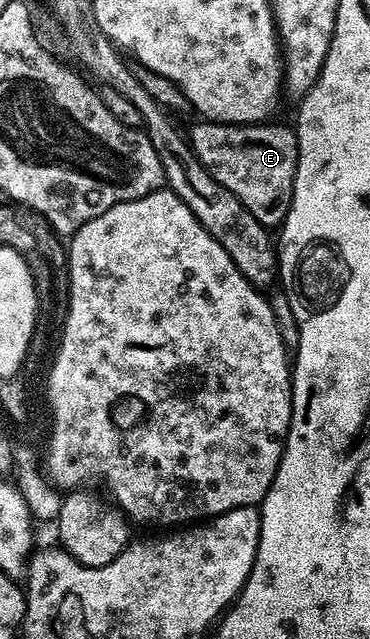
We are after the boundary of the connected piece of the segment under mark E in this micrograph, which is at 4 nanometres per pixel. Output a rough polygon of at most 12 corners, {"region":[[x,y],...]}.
{"region":[[198,122],[197,159],[263,225],[282,226],[294,128]]}

